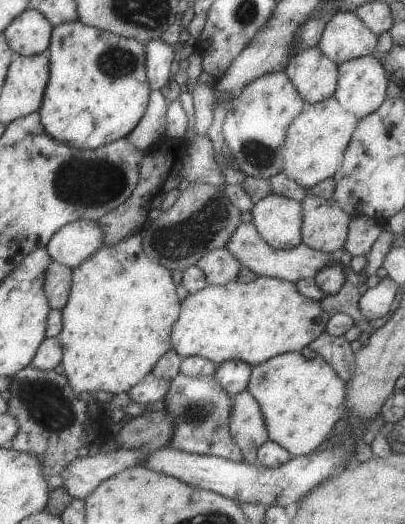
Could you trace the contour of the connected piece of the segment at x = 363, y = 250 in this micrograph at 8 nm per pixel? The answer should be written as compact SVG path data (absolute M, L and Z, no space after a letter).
M354 216L347 225L347 238L341 251L350 253L351 257L366 255L378 234L384 229L375 219L366 216Z

